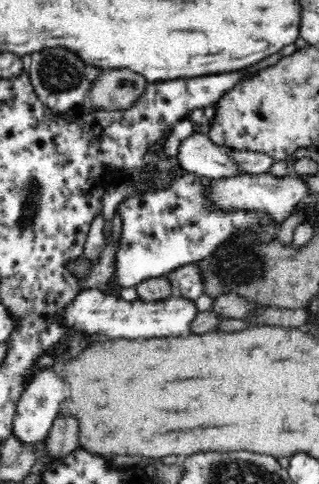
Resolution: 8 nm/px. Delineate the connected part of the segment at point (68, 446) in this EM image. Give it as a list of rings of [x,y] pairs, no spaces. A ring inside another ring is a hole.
[[[55,419],[50,428],[46,452],[52,460],[62,459],[79,448],[78,423],[74,419]]]

